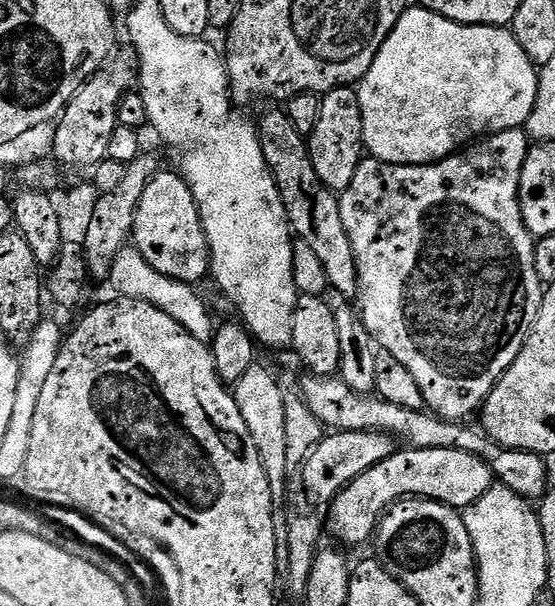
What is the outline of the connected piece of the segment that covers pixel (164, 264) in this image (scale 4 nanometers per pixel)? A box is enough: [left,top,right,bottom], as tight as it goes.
[132,171,210,283]

